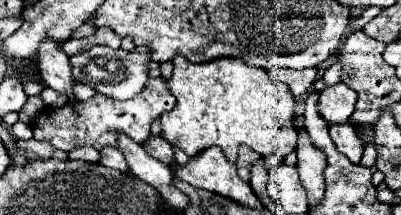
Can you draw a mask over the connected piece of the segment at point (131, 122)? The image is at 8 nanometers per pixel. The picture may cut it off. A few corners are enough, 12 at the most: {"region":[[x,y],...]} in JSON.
{"region":[[162,78],[130,100],[46,108],[34,138],[58,150],[142,144],[176,104]]}

